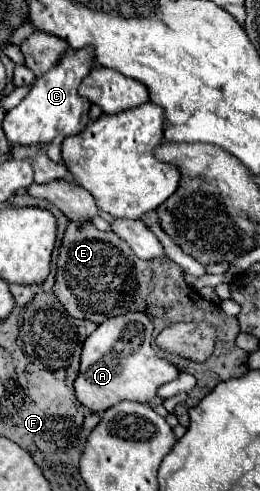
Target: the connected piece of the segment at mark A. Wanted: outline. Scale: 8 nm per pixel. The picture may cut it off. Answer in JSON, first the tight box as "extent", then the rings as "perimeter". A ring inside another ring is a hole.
{"extent":[74,311,180,413],"perimeter":[[[132,311],[126,315],[112,317],[98,325],[98,329],[86,339],[82,349],[80,373],[74,383],[76,397],[90,411],[102,413],[120,401],[148,403],[156,397],[156,389],[178,377],[180,369],[162,359],[152,349],[152,319],[144,311]]]}

